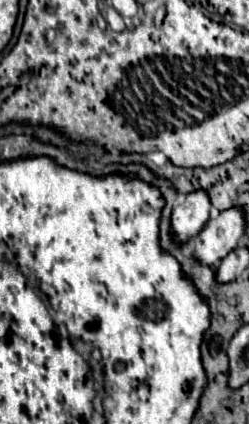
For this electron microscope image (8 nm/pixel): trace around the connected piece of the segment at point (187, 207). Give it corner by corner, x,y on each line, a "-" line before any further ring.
204,189
182,195
172,211
172,231
178,243
188,243
210,219
210,195

